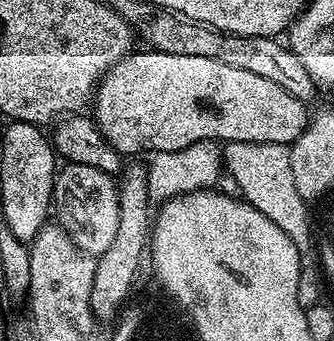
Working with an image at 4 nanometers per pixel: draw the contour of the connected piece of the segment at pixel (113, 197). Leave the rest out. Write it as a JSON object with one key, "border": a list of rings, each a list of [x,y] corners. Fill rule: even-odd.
{"border":[[[67,162],[64,167],[55,176],[53,206],[57,214],[59,210],[58,221],[67,235],[87,254],[101,255],[113,243],[113,238],[117,236],[117,224],[121,221],[116,179],[97,168],[89,168],[89,164]]]}

